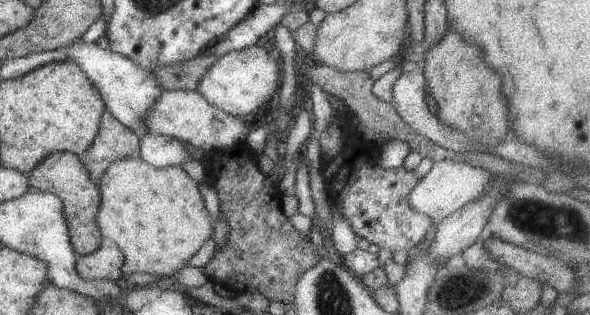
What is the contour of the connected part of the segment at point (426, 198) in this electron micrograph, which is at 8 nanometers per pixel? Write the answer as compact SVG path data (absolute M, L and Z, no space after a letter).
M449 156L442 161L433 163L430 171L412 187L406 197L406 203L412 211L426 215L431 221L438 223L444 217L455 213L456 209L466 205L468 201L478 199L484 193L484 189L490 189L492 177L492 174L480 167L471 167L460 160L454 161Z

